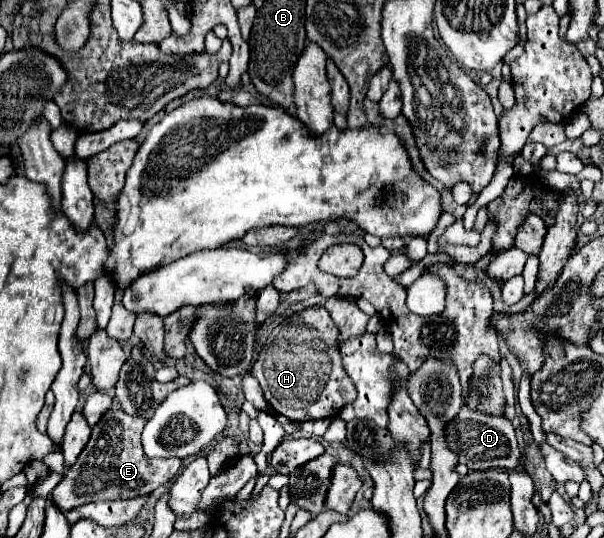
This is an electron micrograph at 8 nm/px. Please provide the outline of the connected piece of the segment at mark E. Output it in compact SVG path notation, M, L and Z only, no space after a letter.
M110 408L108 414L104 414L104 418L100 418L100 422L92 428L92 436L84 446L84 450L80 452L76 464L66 472L64 480L52 490L50 496L54 504L60 510L68 512L88 502L136 498L174 480L174 476L178 476L182 460L148 458L140 446L140 434L144 426L146 426L144 418L124 414L122 408Z

